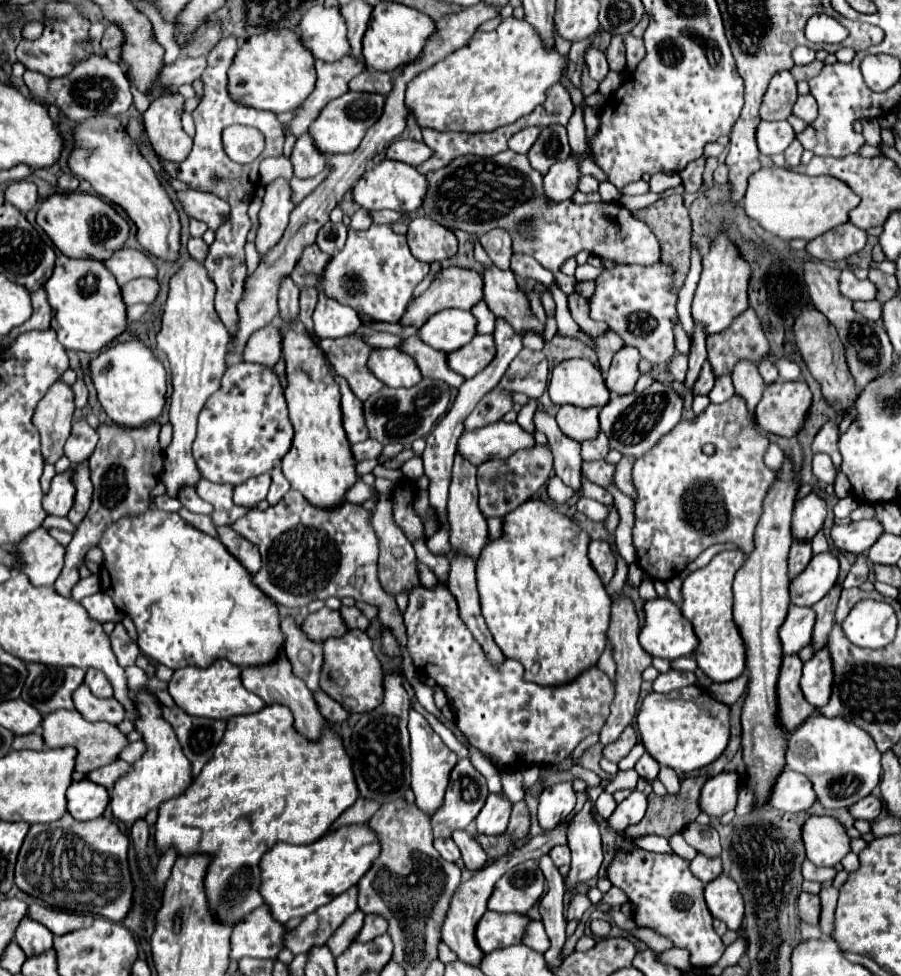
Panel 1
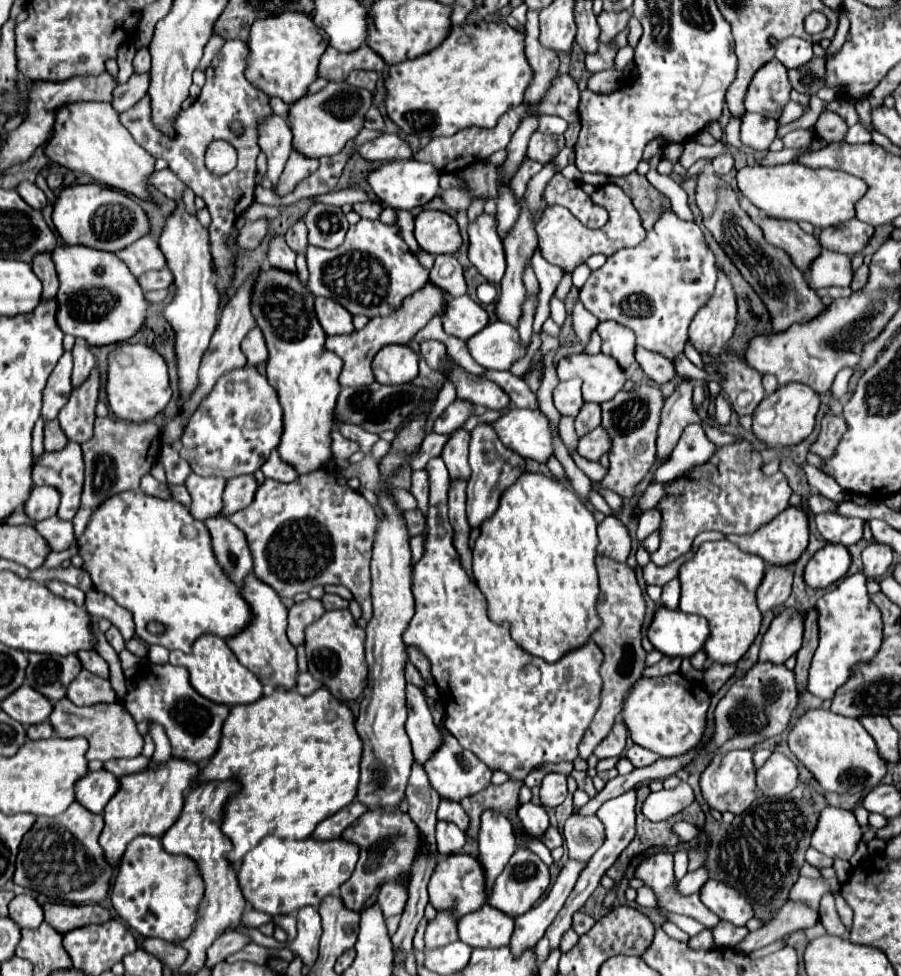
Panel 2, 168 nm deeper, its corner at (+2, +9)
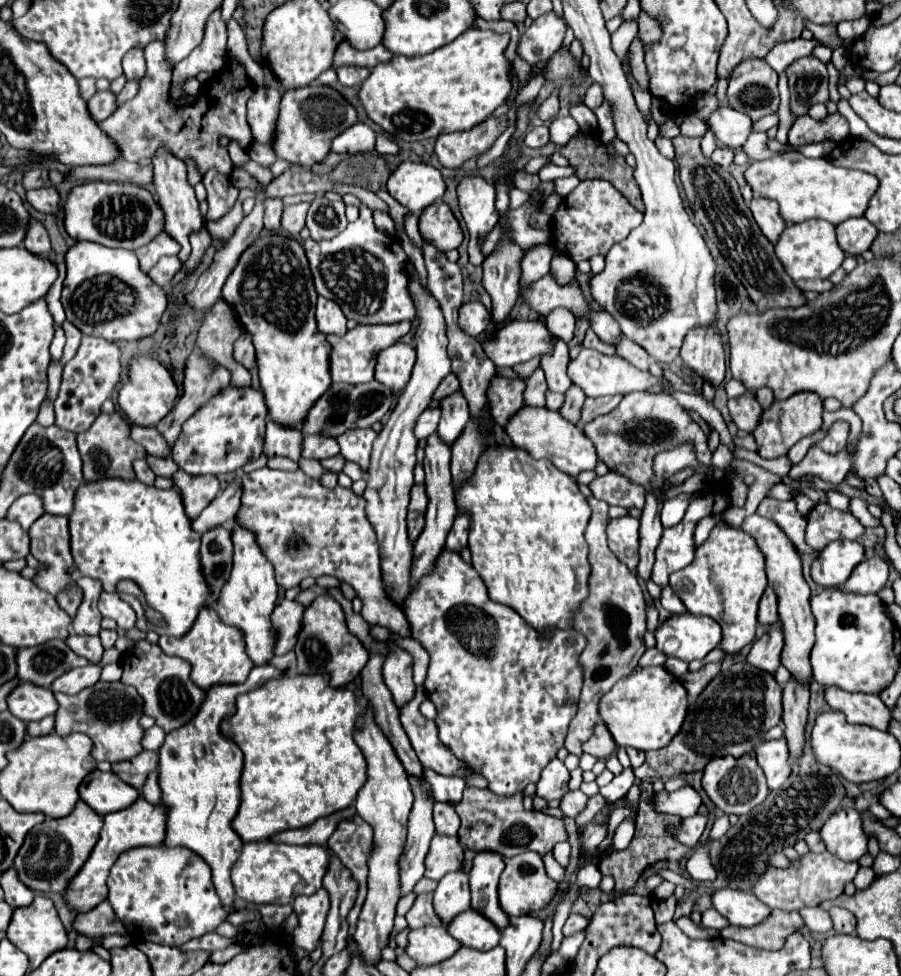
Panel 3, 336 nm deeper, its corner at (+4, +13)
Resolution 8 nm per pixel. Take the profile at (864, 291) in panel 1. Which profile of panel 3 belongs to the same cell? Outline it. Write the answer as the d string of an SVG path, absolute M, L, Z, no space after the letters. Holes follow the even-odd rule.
M808 220L802 224L788 226L780 240L776 242L776 256L784 264L788 276L792 280L814 280L814 278L830 278L844 262L844 252L840 250L834 234L834 224L828 224L824 220Z

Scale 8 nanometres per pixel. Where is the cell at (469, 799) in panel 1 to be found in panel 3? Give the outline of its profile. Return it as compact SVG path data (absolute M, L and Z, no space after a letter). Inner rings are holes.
M422 688L416 690L416 700L400 712L400 722L418 754L418 760L424 768L430 768L444 776L460 776L466 778L466 772L474 770L468 762L460 760L442 740L438 738L438 728L434 720L428 720L420 714L418 706L426 698L426 692Z

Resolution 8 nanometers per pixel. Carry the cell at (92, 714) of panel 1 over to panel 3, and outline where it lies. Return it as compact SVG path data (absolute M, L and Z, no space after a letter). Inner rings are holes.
M88 664L84 668L74 668L72 672L66 672L64 676L60 676L54 684L52 690L54 692L64 692L64 694L78 694L84 688L94 686L100 680L102 668L96 664Z

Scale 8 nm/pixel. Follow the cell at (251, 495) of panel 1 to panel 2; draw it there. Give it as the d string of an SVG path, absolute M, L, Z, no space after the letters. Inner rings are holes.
M252 474L236 476L234 480L228 480L224 496L222 496L224 508L220 510L220 514L222 516L230 516L230 514L246 508L254 500L256 488L258 488L258 482L254 480Z

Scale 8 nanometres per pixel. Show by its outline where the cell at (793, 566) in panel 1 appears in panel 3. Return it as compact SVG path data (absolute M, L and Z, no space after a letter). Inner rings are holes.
M766 588L762 598L760 598L760 608L758 608L758 620L762 624L772 624L778 620L778 596L774 594L772 588Z

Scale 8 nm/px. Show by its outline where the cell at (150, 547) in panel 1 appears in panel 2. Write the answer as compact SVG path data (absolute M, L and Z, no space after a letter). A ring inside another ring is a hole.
M120 492L118 496L110 496L104 500L90 516L90 524L86 532L76 538L78 554L82 556L82 568L90 574L92 584L98 592L114 598L122 608L130 610L136 616L136 636L146 644L160 644L168 650L190 652L194 640L206 632L216 634L220 638L230 638L238 634L252 618L252 612L246 600L240 594L240 588L232 584L224 572L218 568L214 560L214 552L210 548L210 534L204 522L192 518L190 510L176 500L162 500L156 496L146 496L144 492ZM192 524L198 530L198 536L188 540L180 534L180 528ZM150 620L158 620L166 624L164 634L150 634L146 624Z

